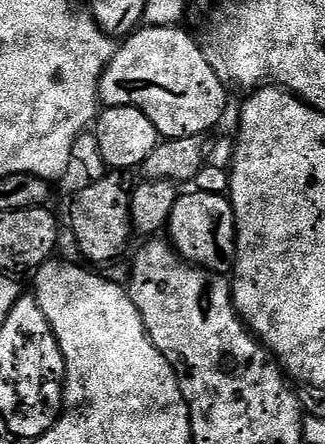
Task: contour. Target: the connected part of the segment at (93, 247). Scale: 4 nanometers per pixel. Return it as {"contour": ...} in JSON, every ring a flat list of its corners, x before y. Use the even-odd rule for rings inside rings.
{"contour":[[106,175,98,181,89,181,77,193,73,206,69,209,69,225,73,237,79,243,81,256,87,262,105,265,113,261,125,249,131,238,129,219,130,190,120,181,120,176],[113,176,113,177,112,177]]}

